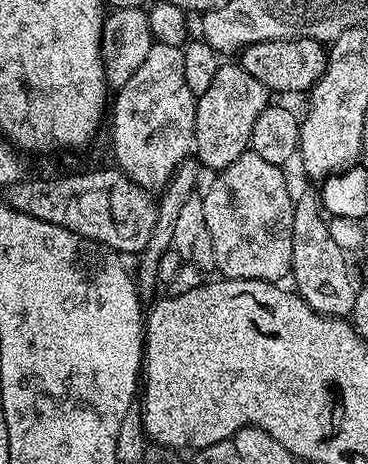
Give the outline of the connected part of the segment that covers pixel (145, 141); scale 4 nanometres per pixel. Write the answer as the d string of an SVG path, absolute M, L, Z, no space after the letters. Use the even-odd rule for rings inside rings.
M153 44L142 67L126 79L110 105L115 164L131 181L149 191L163 190L176 168L189 158L194 149L196 97L190 87L186 87L183 54L181 47Z

